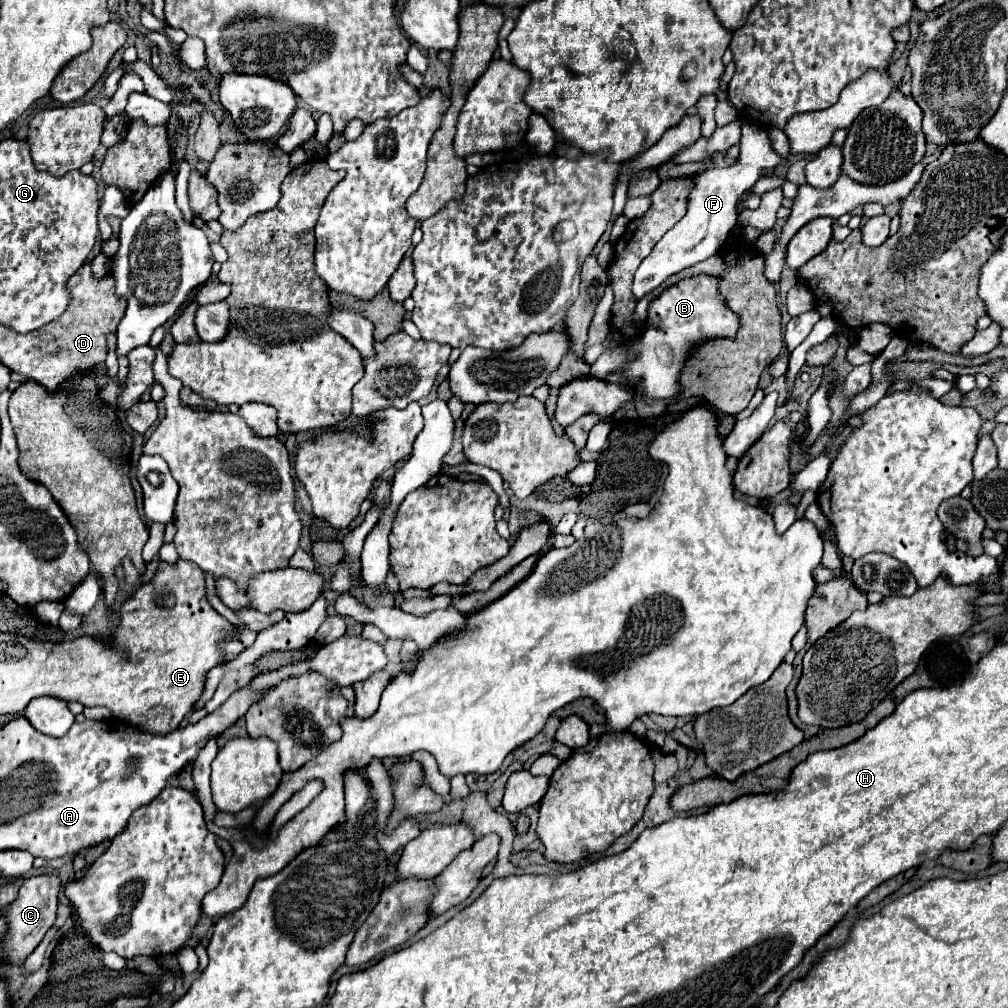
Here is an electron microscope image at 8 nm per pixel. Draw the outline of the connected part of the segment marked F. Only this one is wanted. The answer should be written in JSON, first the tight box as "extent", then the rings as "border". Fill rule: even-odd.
{"extent":[632,122,784,300],"border":[[[744,122],[742,124],[742,138],[740,138],[740,154],[732,166],[724,168],[708,168],[700,176],[696,176],[696,186],[692,188],[688,196],[688,214],[668,232],[662,236],[662,240],[656,244],[654,252],[650,252],[640,268],[634,274],[632,282],[632,294],[636,300],[644,298],[652,290],[656,290],[664,280],[670,276],[682,272],[688,266],[694,266],[710,256],[716,256],[730,232],[730,228],[738,222],[738,216],[734,212],[734,204],[738,198],[748,192],[754,182],[766,172],[776,170],[782,166],[784,158],[778,156],[770,144],[770,136],[764,128],[758,128],[758,124]]]}

